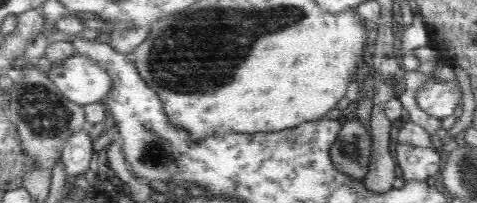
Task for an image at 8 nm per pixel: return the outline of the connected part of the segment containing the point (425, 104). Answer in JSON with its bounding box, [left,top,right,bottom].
[417,74,461,120]

